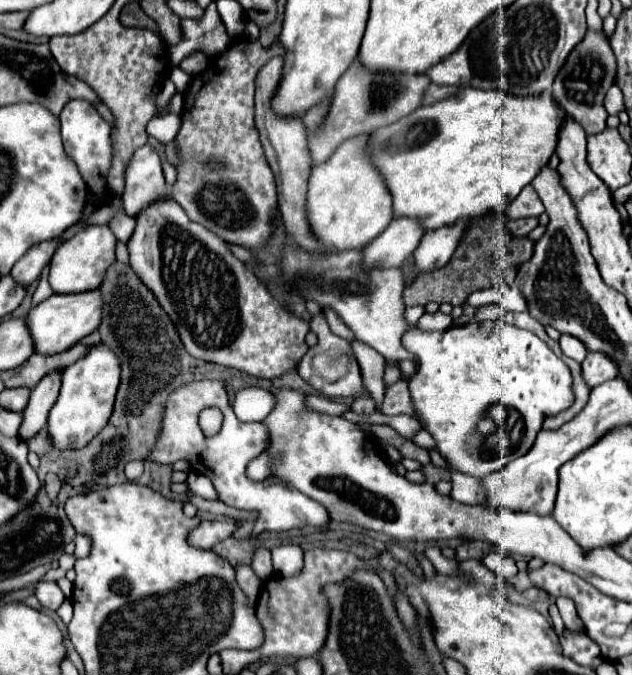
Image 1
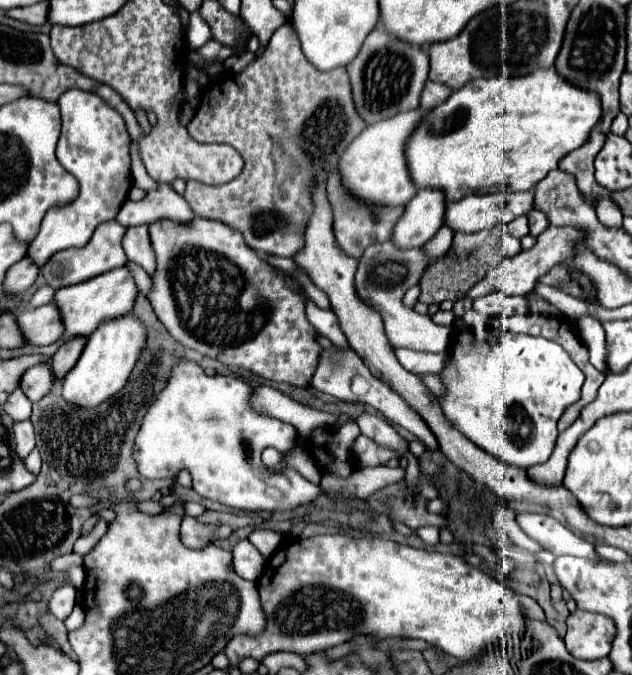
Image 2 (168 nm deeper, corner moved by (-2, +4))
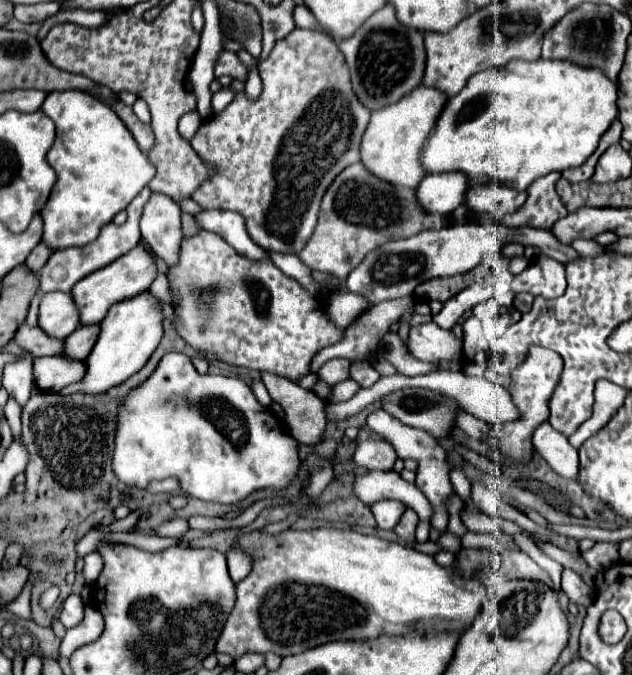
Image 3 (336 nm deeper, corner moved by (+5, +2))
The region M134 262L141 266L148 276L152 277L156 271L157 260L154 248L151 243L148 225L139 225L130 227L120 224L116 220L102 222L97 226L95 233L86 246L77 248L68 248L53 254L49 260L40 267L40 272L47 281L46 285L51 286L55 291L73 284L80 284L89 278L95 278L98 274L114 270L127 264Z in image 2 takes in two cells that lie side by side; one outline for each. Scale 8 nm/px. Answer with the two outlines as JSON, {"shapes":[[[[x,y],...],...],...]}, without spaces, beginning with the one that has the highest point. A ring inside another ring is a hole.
{"shapes":[[[[116,220],[102,222],[97,226],[95,233],[86,246],[77,248],[68,248],[53,254],[49,260],[40,267],[40,272],[47,281],[46,285],[51,286],[55,291],[73,284],[80,284],[89,278],[95,278],[98,274],[114,270],[124,266],[128,262],[127,255],[122,247],[122,240],[127,232],[127,227],[120,224]]],[[[148,225],[130,227],[122,240],[122,247],[128,261],[141,266],[143,271],[152,277],[156,271],[157,260]]]]}

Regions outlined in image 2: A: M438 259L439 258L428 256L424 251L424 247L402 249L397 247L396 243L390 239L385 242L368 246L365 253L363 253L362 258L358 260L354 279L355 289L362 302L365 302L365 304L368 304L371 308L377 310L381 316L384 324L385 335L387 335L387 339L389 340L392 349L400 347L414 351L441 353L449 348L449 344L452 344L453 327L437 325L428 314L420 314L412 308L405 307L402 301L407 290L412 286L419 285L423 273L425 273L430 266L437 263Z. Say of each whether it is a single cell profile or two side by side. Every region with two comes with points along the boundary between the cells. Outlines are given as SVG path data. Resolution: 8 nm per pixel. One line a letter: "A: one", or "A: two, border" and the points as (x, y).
A: one

